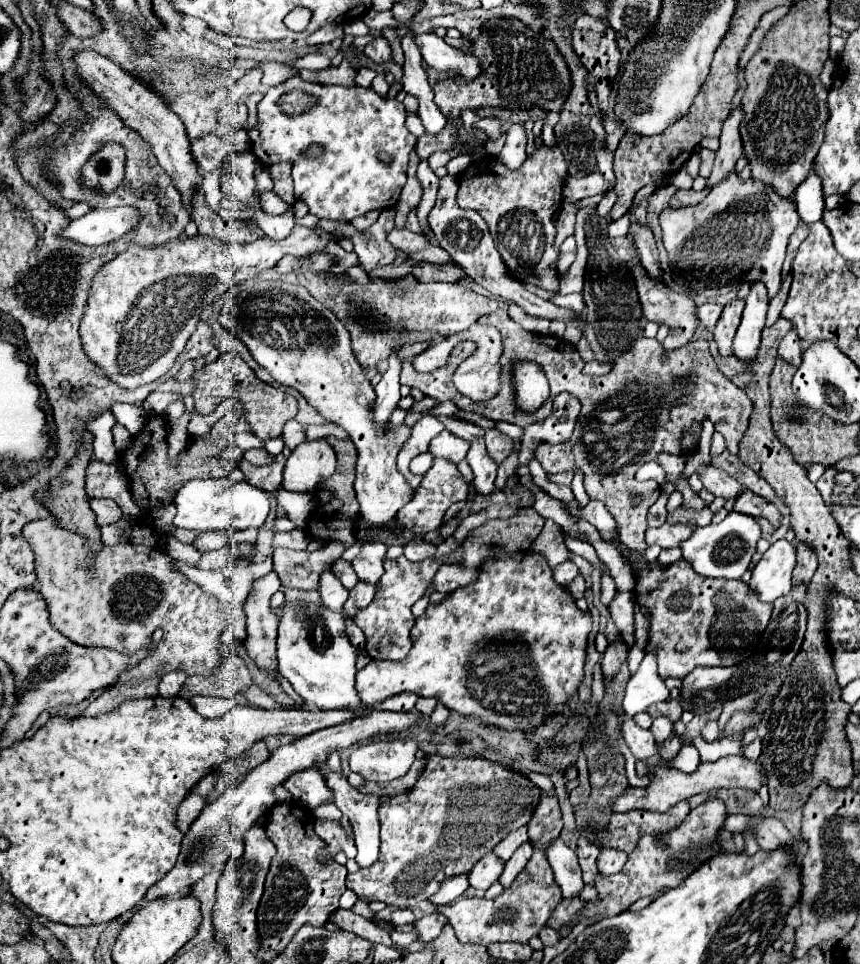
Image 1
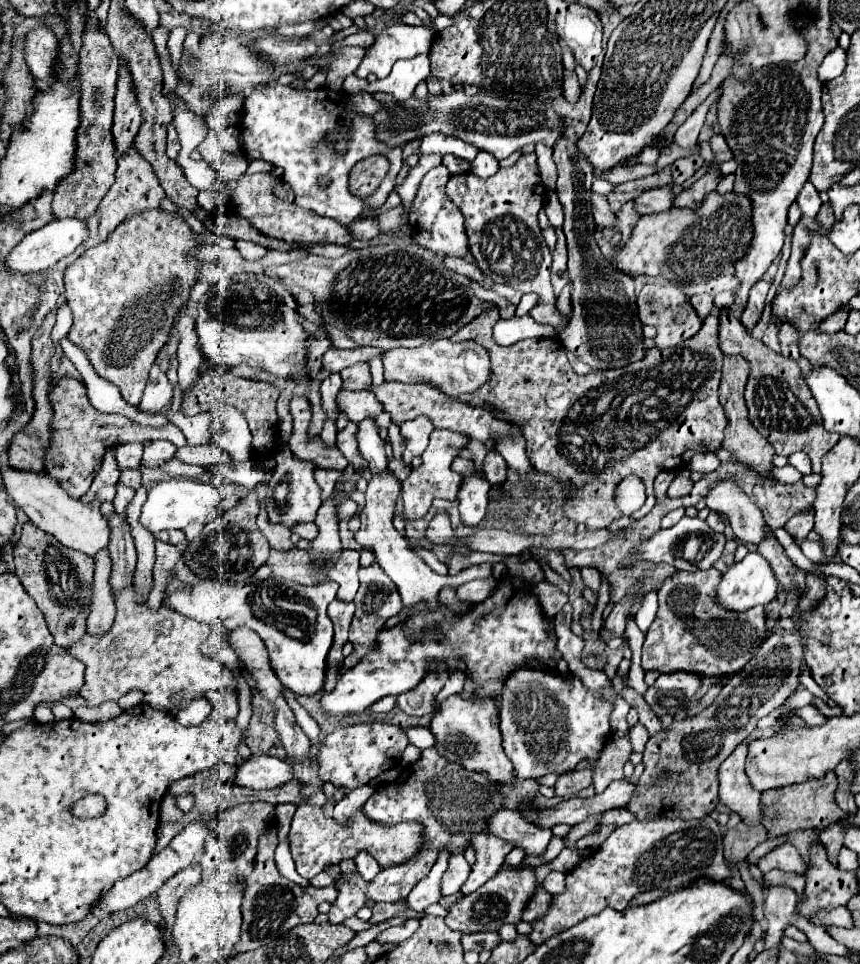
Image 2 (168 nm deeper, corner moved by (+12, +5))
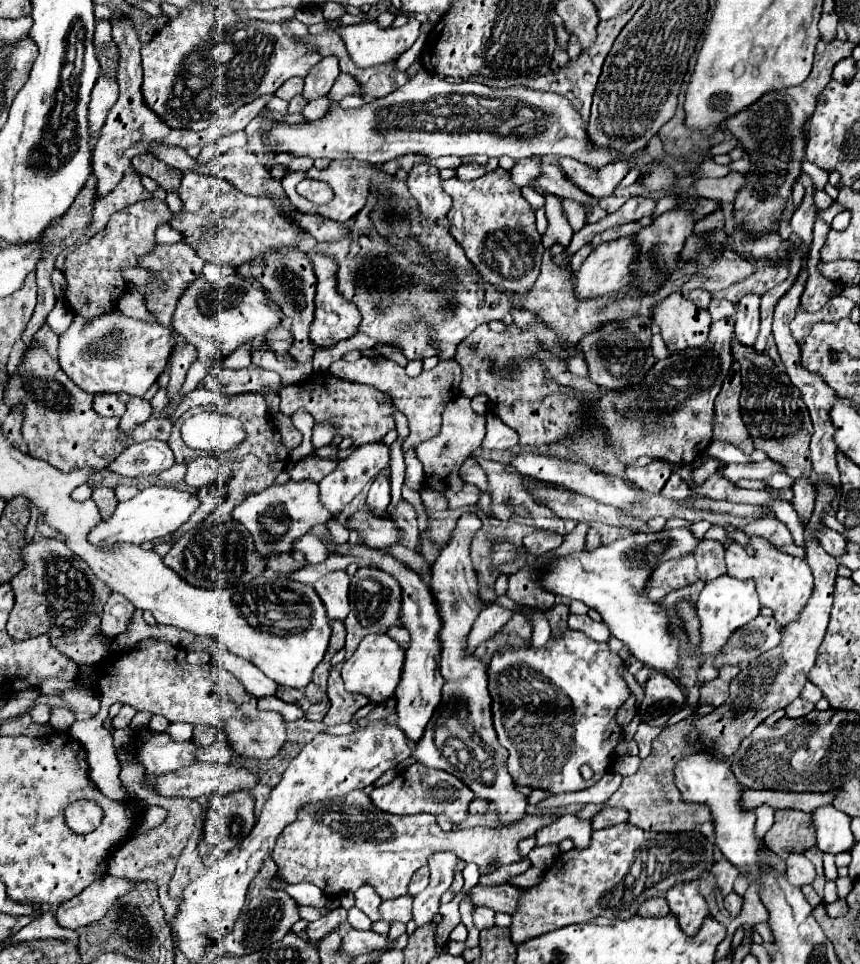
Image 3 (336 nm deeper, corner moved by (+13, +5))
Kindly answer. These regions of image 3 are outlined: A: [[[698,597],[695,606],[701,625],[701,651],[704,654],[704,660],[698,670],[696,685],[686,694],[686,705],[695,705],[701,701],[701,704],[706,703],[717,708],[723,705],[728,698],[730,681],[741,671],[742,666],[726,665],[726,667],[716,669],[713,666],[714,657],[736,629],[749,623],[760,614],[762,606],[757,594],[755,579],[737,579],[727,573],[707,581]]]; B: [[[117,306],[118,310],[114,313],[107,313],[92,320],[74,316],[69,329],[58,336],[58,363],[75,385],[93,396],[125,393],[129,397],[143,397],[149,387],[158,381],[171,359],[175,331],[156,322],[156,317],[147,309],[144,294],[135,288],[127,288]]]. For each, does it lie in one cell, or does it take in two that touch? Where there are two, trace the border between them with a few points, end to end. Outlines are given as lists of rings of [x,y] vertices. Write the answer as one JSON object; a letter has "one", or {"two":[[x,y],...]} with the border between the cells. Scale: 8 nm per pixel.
{"A":{"two":[[718,669],[713,679],[705,681],[698,688],[700,700]]},"B":{"two":[[118,310],[126,316],[155,322]]}}

